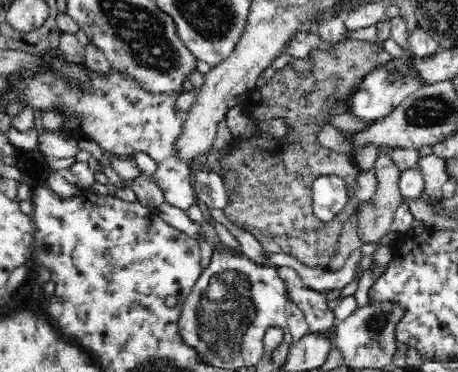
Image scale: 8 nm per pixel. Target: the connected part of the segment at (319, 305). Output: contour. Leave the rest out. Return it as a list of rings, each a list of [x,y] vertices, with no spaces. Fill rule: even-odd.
[[[278,267],[276,270],[286,285],[287,299],[292,299],[292,302],[303,310],[310,333],[326,335],[335,330],[337,320],[334,311],[328,307],[325,292],[304,287],[302,280],[292,268]]]

